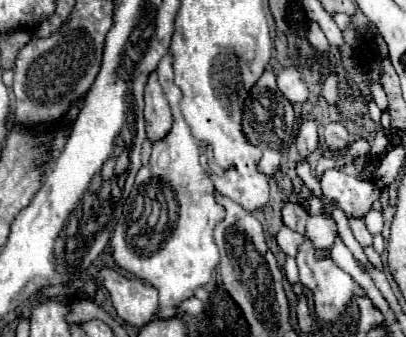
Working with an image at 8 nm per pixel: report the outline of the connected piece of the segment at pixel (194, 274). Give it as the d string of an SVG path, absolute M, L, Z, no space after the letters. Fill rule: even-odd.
M163 56L163 60L157 66L157 76L159 76L159 84L169 100L169 106L173 110L173 128L171 132L153 144L153 154L151 154L151 162L149 166L143 166L137 176L135 176L135 188L145 184L147 180L163 180L163 184L167 184L167 188L173 188L175 196L177 196L177 228L171 230L169 238L163 240L163 244L159 246L157 252L153 252L151 256L139 256L135 253L133 246L127 240L127 224L119 222L113 230L111 236L111 250L113 250L113 258L117 262L117 266L121 266L123 270L127 270L129 274L137 276L139 280L151 284L157 292L159 292L159 308L157 308L157 318L161 320L169 320L175 318L181 308L179 304L183 300L193 298L195 290L205 286L211 280L213 270L219 264L219 250L213 242L213 228L219 220L223 220L223 208L215 202L213 198L213 182L209 180L207 172L201 168L199 164L199 154L203 152L203 148L193 140L191 142L191 132L187 122L181 116L179 110L179 98L181 92L179 88L173 84L173 68L171 68L171 56Z

